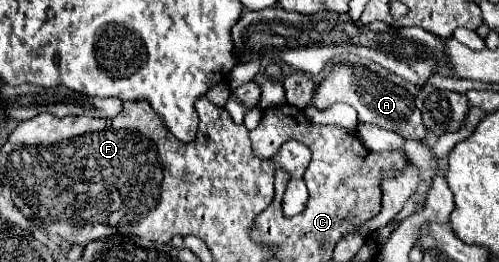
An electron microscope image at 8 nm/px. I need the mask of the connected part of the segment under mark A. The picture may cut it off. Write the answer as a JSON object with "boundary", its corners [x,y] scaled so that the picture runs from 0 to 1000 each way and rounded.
{"boundary":[[[673,248],[665,263],[665,279],[633,332],[625,408],[641,416],[641,401],[661,408],[669,393],[697,393],[701,408],[709,408],[717,424],[717,462],[721,469],[745,469],[754,485],[782,492],[782,500],[790,500],[790,508],[798,508],[814,531],[838,531],[838,538],[858,531],[862,500],[846,469],[842,424],[834,424],[830,370],[814,340],[806,340],[798,324],[786,324],[782,309],[774,309],[766,294],[754,294],[737,263]]]}

